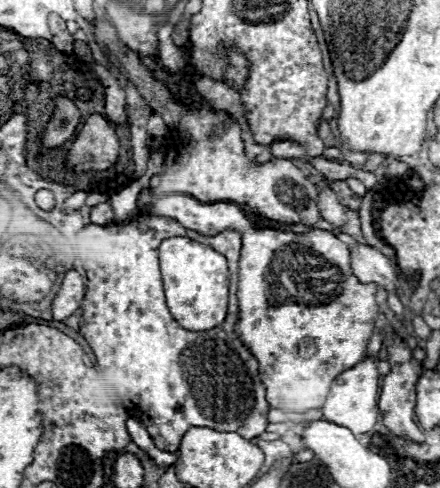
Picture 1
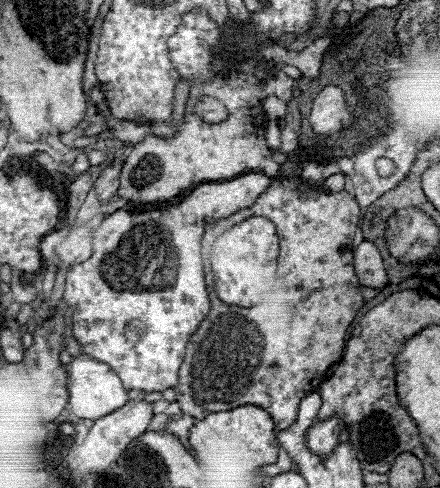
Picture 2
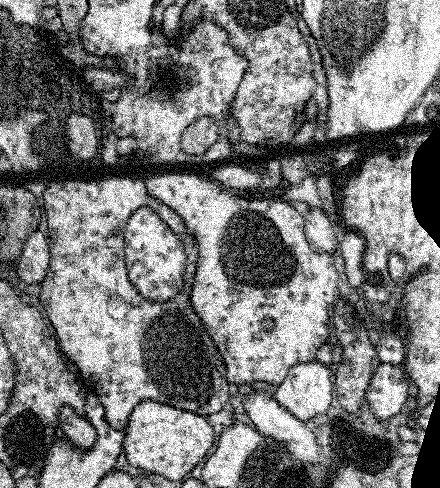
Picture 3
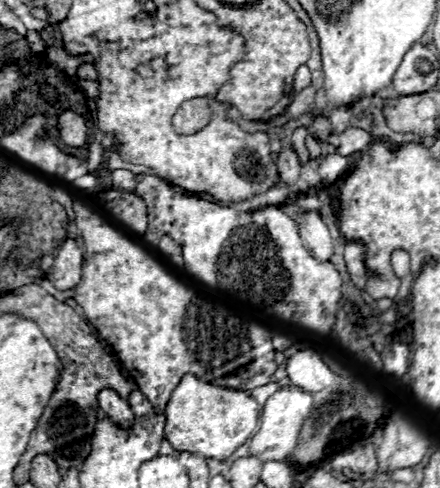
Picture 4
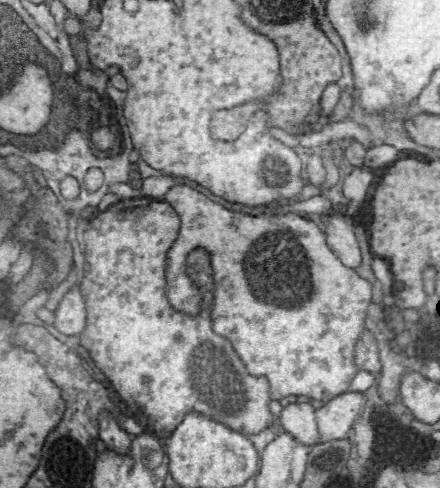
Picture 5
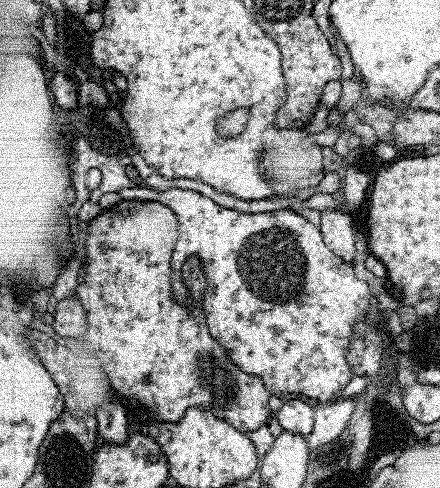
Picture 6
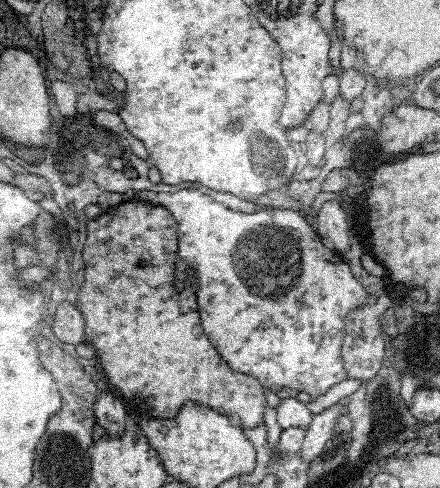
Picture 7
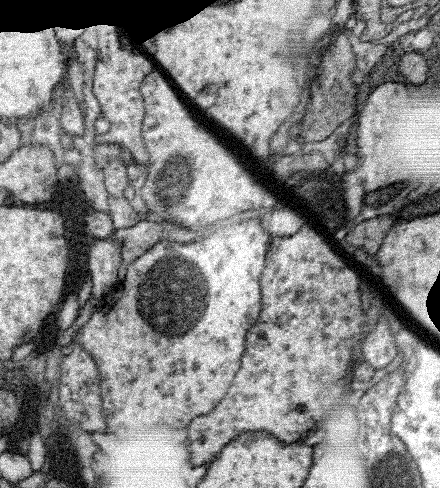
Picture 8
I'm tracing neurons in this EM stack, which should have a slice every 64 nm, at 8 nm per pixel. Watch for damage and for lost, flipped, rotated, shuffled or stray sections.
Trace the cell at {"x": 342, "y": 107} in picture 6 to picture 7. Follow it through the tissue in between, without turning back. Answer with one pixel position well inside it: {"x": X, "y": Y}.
{"x": 352, "y": 83}

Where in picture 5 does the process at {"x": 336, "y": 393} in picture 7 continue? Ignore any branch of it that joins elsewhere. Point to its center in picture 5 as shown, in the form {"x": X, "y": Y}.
{"x": 363, "y": 381}

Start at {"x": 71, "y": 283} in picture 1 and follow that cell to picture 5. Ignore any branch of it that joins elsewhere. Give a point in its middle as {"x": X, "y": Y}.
{"x": 70, "y": 317}

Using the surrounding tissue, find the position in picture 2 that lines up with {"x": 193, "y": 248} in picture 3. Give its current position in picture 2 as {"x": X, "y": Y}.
{"x": 209, "y": 254}

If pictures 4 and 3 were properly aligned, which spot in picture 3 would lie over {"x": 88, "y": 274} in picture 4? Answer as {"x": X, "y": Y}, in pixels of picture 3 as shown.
{"x": 55, "y": 277}

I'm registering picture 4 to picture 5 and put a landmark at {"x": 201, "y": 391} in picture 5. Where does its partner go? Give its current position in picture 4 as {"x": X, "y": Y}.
{"x": 199, "y": 346}

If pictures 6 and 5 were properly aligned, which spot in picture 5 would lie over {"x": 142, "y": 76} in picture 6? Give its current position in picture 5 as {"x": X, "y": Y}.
{"x": 142, "y": 76}

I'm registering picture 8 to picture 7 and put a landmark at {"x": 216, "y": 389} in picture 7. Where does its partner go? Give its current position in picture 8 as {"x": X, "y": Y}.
{"x": 231, "y": 425}

